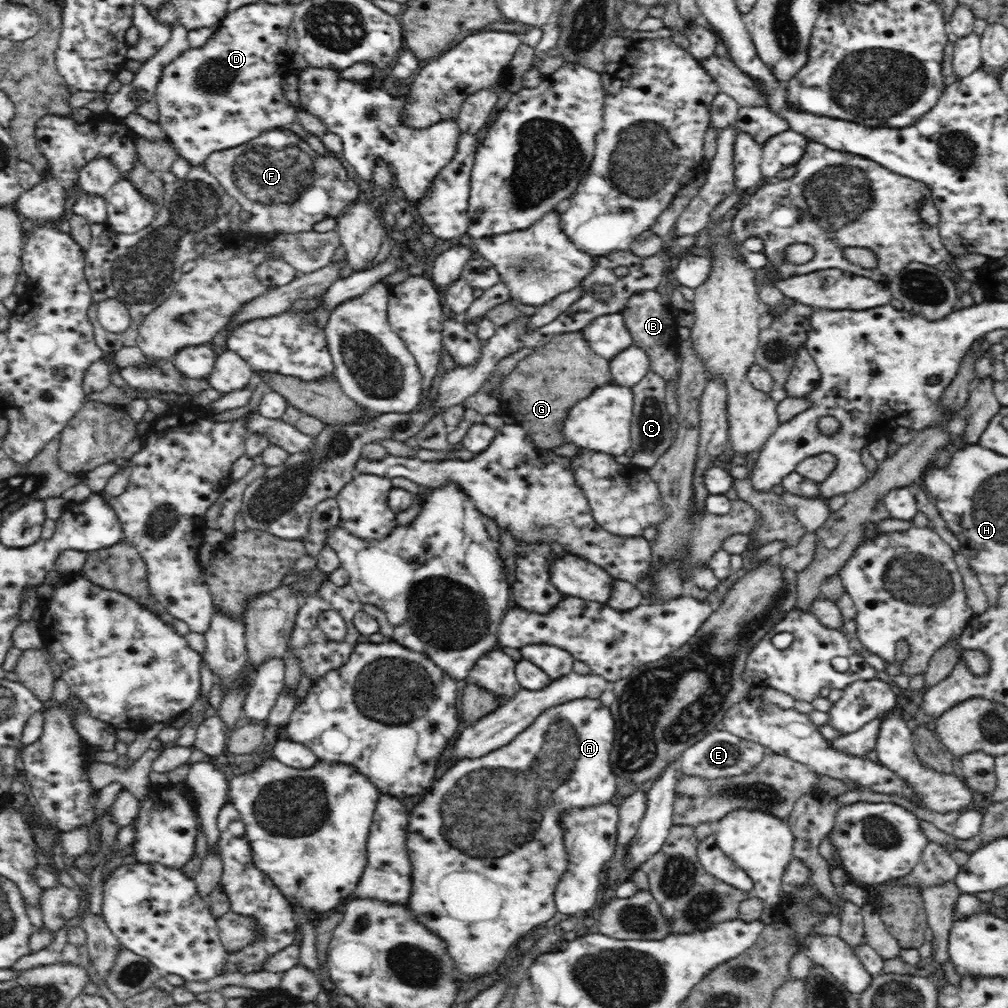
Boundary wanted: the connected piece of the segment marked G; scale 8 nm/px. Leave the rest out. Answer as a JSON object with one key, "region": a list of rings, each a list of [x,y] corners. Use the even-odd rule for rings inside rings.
{"region":[[[581,331],[554,335],[543,347],[536,348],[532,354],[520,360],[514,370],[505,378],[502,390],[500,390],[503,406],[514,419],[514,423],[520,425],[526,434],[530,435],[532,442],[543,450],[564,444],[564,435],[562,435],[564,418],[572,405],[580,402],[584,397],[590,396],[594,390],[613,383],[609,359],[598,356],[591,349]]]}

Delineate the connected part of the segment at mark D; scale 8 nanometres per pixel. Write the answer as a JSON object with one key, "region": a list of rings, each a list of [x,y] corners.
{"region":[[[252,3],[245,4],[243,7],[237,8],[227,15],[219,22],[217,29],[210,38],[198,48],[190,47],[186,52],[182,52],[178,58],[169,62],[162,69],[162,76],[160,76],[158,84],[156,85],[156,94],[154,104],[158,106],[159,118],[158,123],[161,129],[165,132],[170,142],[174,144],[178,154],[184,159],[188,160],[194,167],[202,166],[208,156],[213,153],[224,151],[246,144],[258,136],[273,130],[274,128],[284,128],[290,123],[297,120],[297,112],[295,106],[292,105],[284,95],[282,84],[284,84],[284,78],[290,74],[290,59],[292,53],[288,48],[286,40],[288,40],[288,28],[290,28],[291,22],[294,18],[294,5],[288,5],[286,3],[270,4],[270,3]]]}

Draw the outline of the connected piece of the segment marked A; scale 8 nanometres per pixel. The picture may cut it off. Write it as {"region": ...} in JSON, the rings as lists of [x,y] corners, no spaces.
{"region":[[[574,699],[548,707],[534,720],[534,724],[530,724],[528,729],[524,730],[522,734],[516,735],[503,747],[495,748],[487,755],[475,759],[458,759],[438,780],[434,781],[434,784],[431,784],[432,788],[424,795],[424,798],[409,811],[407,852],[412,861],[413,885],[407,906],[414,916],[443,940],[448,954],[455,962],[456,983],[475,980],[490,972],[495,975],[494,970],[497,970],[498,966],[502,964],[502,960],[508,956],[510,948],[518,942],[518,938],[522,938],[526,932],[541,930],[541,924],[556,914],[555,888],[570,862],[563,841],[565,837],[563,836],[563,822],[559,816],[566,811],[576,811],[582,807],[596,807],[612,802],[617,797],[618,781],[610,763],[615,729],[616,722],[612,711],[610,707],[604,706],[600,699]]]}

